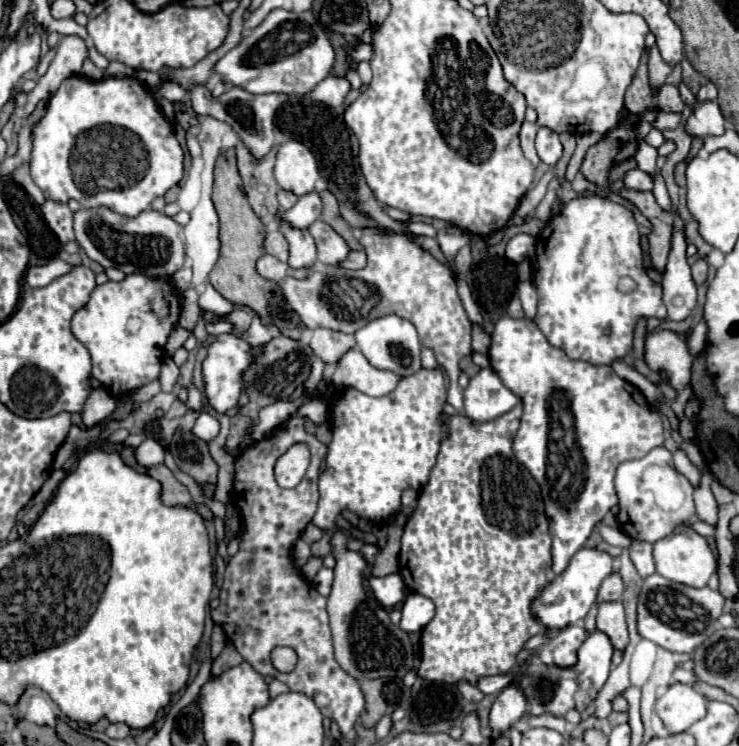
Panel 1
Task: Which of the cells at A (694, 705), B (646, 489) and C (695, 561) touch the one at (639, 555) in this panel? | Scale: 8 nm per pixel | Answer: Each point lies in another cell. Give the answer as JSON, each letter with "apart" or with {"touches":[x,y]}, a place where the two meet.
{"A":"apart","B":{"touches":[643,540]},"C":{"touches":[653,559]}}

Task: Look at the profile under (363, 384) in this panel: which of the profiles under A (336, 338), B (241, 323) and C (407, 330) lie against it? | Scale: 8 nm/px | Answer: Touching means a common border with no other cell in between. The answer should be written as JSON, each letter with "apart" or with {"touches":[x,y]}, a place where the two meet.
{"A":{"touches":[342,356]},"B":"apart","C":{"touches":[374,366]}}

